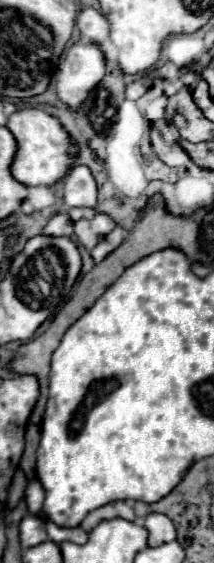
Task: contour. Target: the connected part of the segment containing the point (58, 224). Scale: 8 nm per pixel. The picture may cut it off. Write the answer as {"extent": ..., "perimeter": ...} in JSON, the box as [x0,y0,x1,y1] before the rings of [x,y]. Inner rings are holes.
{"extent":[44,211,74,237],"perimeter":[[[60,211],[46,223],[44,233],[52,237],[70,237],[74,233],[74,221],[68,217],[66,211]]]}

